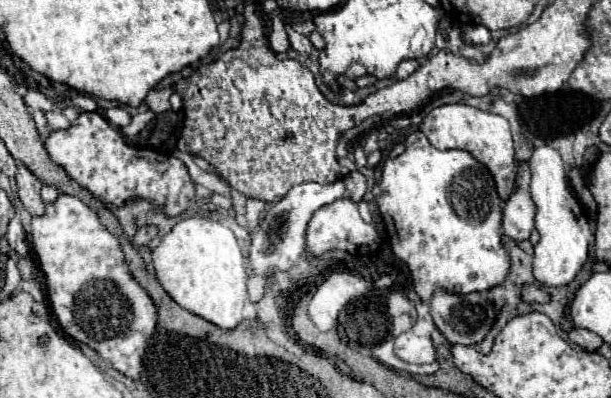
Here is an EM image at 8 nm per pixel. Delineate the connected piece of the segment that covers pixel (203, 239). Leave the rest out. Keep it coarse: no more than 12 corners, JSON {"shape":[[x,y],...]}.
{"shape":[[178,221],[152,251],[186,311],[234,329],[248,299],[234,233]]}

